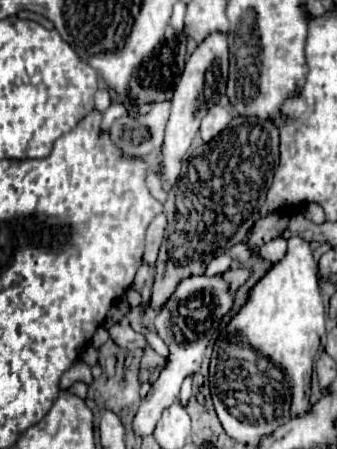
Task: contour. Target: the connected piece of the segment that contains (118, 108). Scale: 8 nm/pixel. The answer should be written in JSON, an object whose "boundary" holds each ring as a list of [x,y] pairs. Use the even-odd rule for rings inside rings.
{"boundary":[[[115,101],[115,103],[111,103],[111,107],[103,113],[101,129],[109,129],[117,117],[125,117],[125,115],[127,115],[127,107],[125,107],[123,101]]]}

